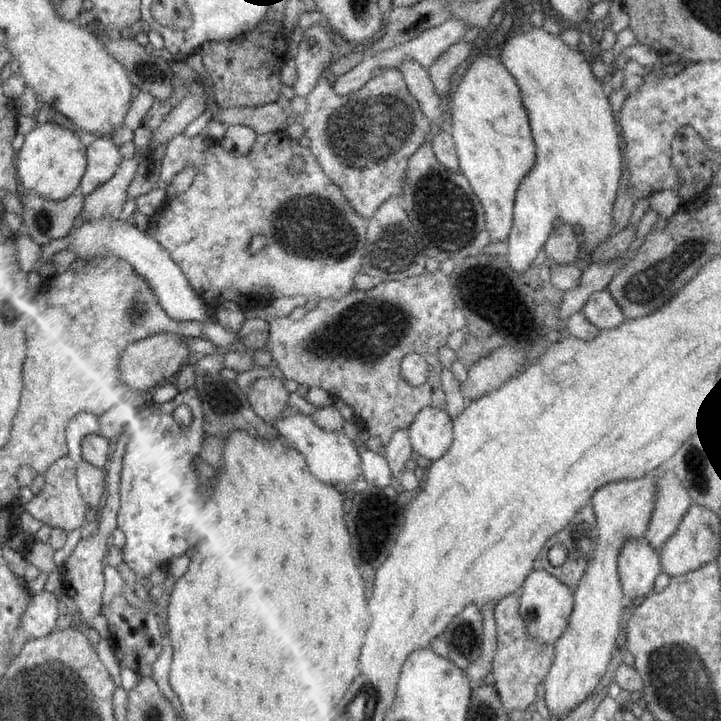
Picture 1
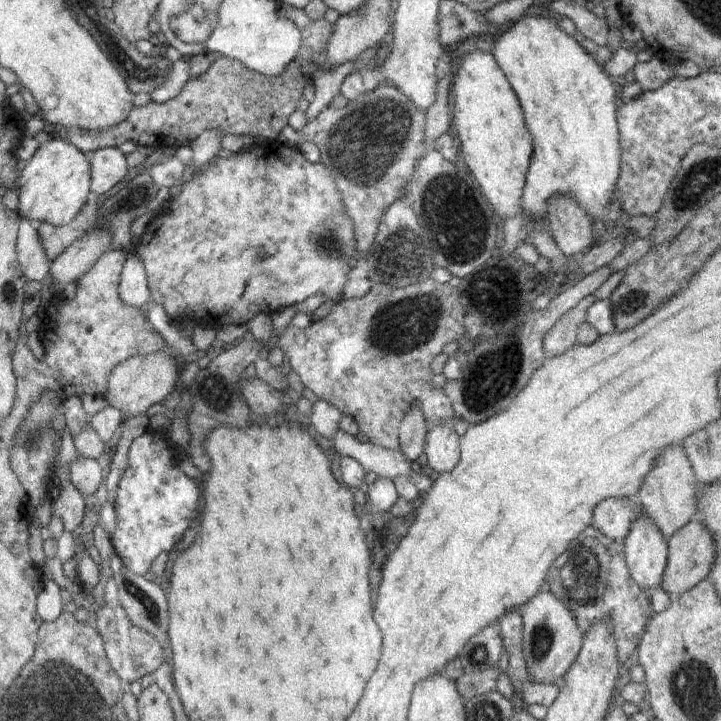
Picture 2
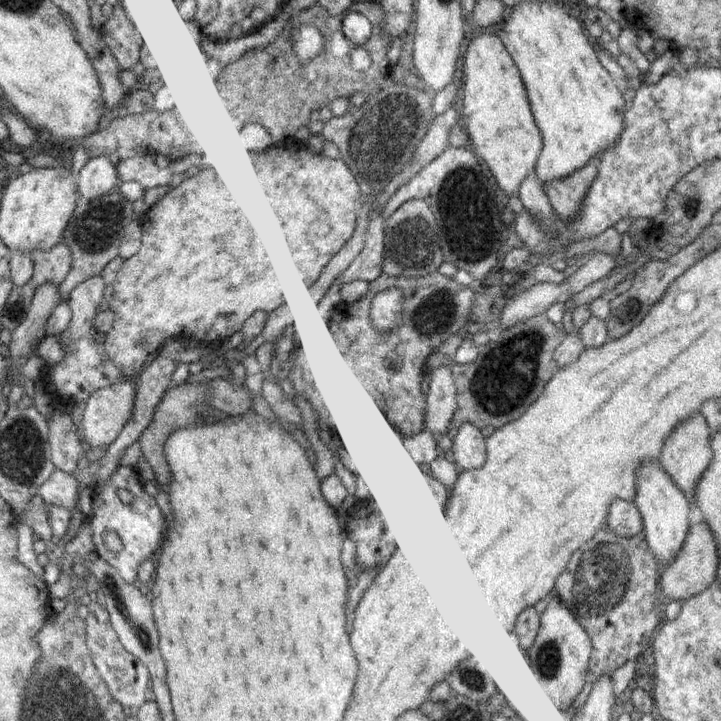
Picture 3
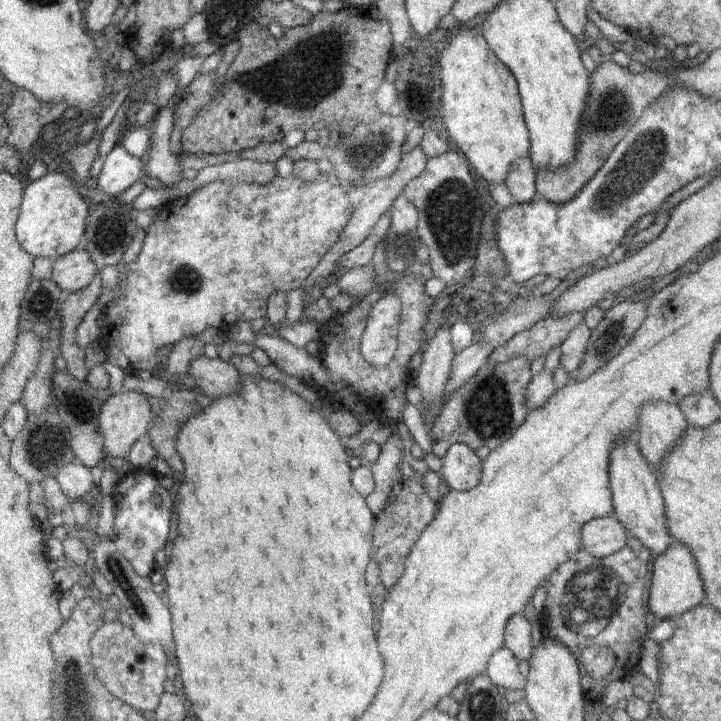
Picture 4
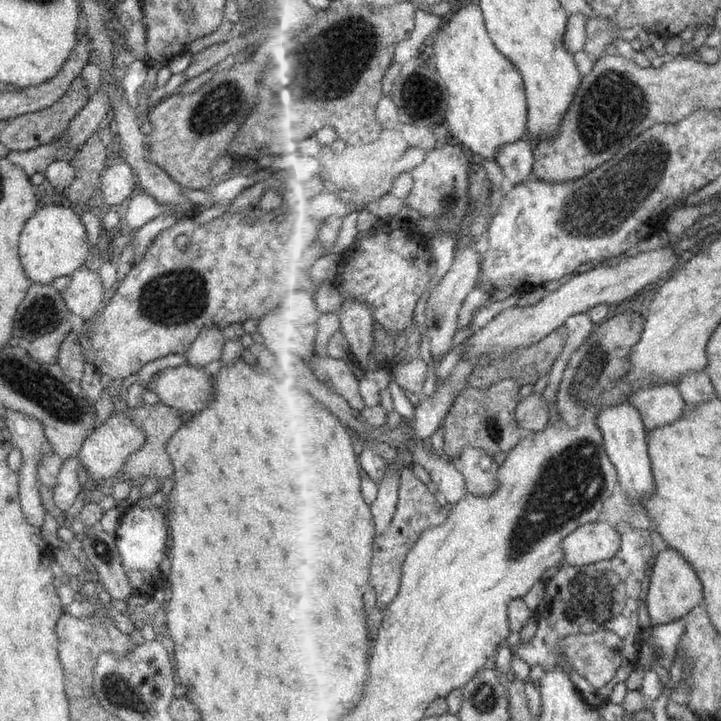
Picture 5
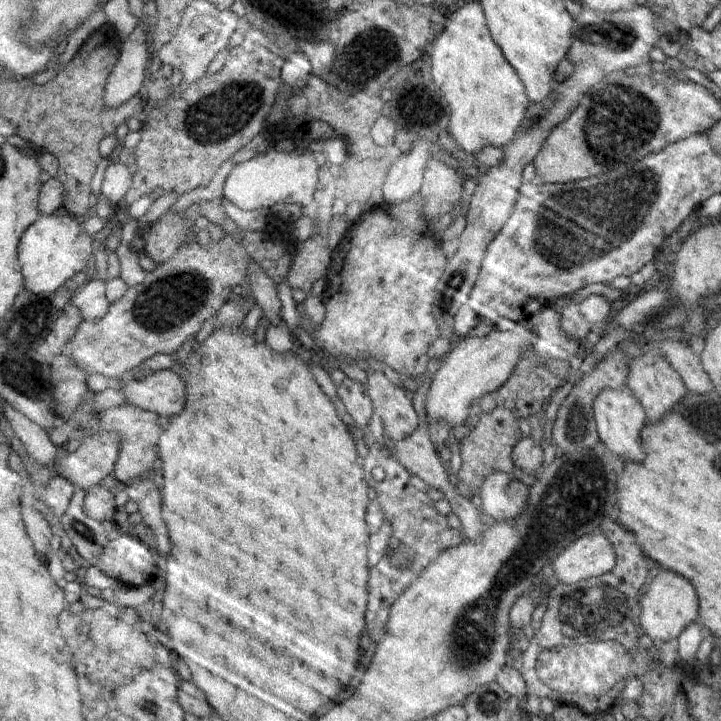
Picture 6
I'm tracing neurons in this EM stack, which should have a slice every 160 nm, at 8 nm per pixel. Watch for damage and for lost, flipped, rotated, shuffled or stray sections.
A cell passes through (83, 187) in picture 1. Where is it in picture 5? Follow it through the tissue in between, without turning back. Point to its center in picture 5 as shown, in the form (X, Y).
(119, 182)

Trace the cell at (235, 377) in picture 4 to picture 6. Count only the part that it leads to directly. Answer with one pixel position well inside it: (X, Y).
(164, 394)

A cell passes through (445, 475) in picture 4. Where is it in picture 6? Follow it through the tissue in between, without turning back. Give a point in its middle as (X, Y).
(503, 497)

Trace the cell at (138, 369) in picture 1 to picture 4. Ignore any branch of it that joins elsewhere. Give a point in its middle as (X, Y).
(124, 418)

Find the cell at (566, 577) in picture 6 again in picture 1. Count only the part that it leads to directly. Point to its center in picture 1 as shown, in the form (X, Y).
(623, 509)

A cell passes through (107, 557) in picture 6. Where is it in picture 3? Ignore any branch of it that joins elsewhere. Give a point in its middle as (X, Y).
(139, 527)

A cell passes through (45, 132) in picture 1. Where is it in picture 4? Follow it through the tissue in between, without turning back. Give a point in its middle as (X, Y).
(53, 218)

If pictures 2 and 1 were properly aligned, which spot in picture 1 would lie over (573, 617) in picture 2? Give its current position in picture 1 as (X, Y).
(568, 611)

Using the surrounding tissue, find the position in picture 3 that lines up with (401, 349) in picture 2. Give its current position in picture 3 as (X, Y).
(415, 341)

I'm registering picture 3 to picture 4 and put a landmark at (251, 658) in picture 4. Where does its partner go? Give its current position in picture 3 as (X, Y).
(227, 672)

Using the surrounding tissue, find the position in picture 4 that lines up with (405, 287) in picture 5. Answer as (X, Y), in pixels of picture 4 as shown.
(406, 294)

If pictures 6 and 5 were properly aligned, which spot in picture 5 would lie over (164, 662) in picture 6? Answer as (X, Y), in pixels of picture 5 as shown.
(165, 669)

